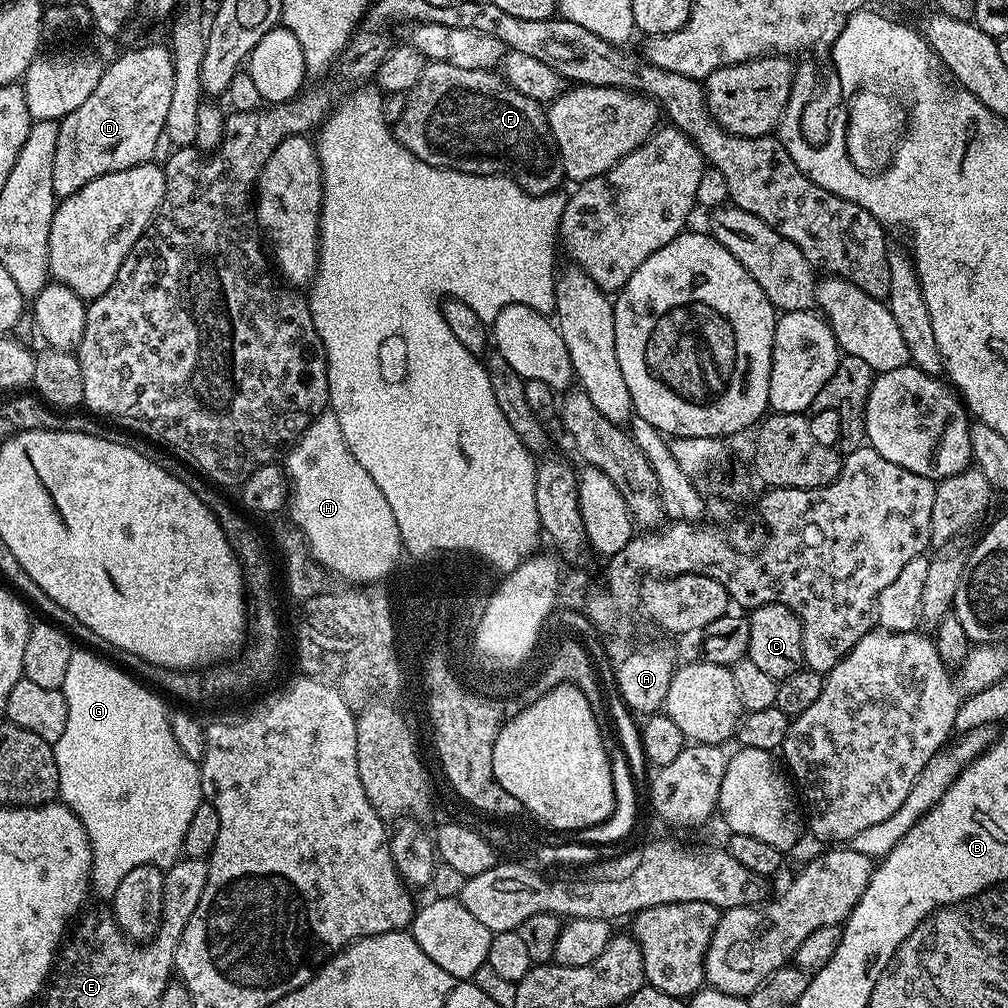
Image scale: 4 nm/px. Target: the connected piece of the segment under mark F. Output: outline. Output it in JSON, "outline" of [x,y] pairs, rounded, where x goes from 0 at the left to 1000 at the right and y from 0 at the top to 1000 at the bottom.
{"outline":[[[425,62],[413,84],[400,99],[401,108],[393,123],[391,119],[391,134],[396,143],[419,161],[475,175],[507,175],[511,183],[528,194],[551,190],[557,186],[556,179],[561,178],[561,173],[552,154],[552,143],[548,139],[541,108],[522,97],[522,93],[501,83],[499,74],[482,67],[458,69],[458,65],[446,62]]]}

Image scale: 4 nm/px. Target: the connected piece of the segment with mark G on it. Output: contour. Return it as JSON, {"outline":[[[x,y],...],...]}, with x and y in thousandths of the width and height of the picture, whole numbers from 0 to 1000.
{"outline":[[[91,645],[72,646],[69,661],[65,661],[65,673],[62,684],[67,701],[65,724],[62,724],[62,732],[56,734],[54,741],[58,756],[59,793],[78,812],[85,823],[87,834],[91,840],[89,881],[93,889],[95,887],[97,892],[106,894],[109,887],[117,883],[117,875],[121,871],[125,871],[125,867],[129,867],[129,863],[146,857],[151,857],[160,863],[166,863],[180,852],[183,832],[185,831],[185,819],[188,819],[188,815],[192,812],[192,804],[196,804],[196,800],[203,797],[203,793],[198,775],[197,757],[185,752],[185,748],[181,748],[181,740],[177,740],[177,736],[173,736],[173,728],[169,724],[169,716],[167,715],[169,706],[168,703],[163,703],[162,696],[158,694],[160,691],[150,682],[144,681],[138,674],[128,670],[124,664],[108,657],[104,652],[103,656],[99,651],[102,650]]]}

